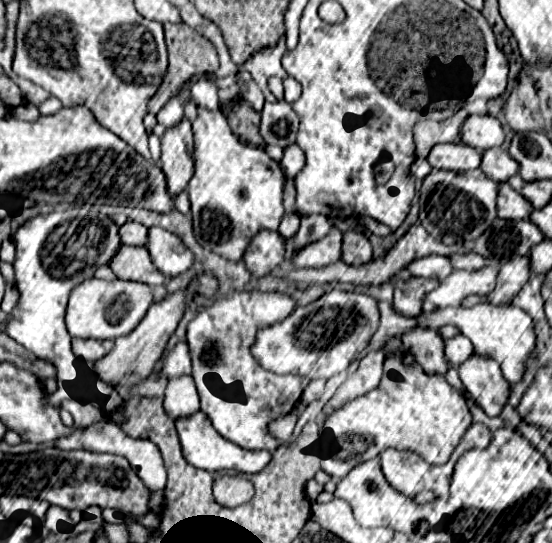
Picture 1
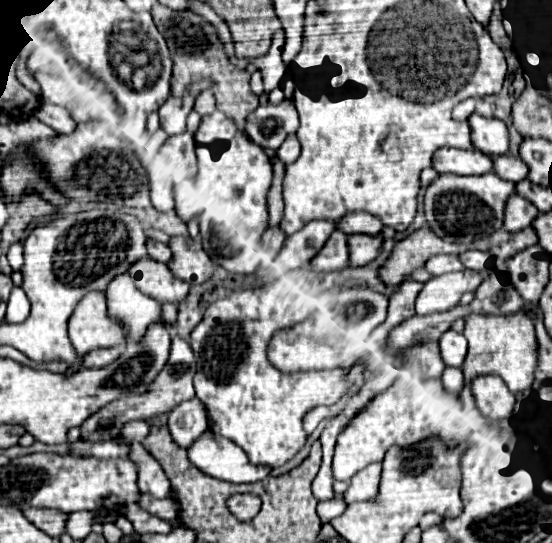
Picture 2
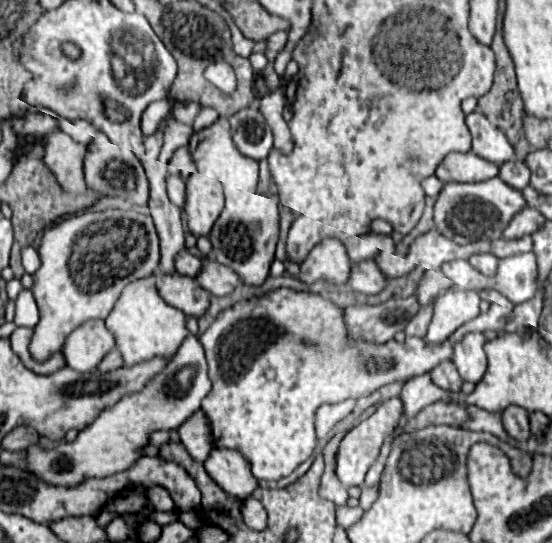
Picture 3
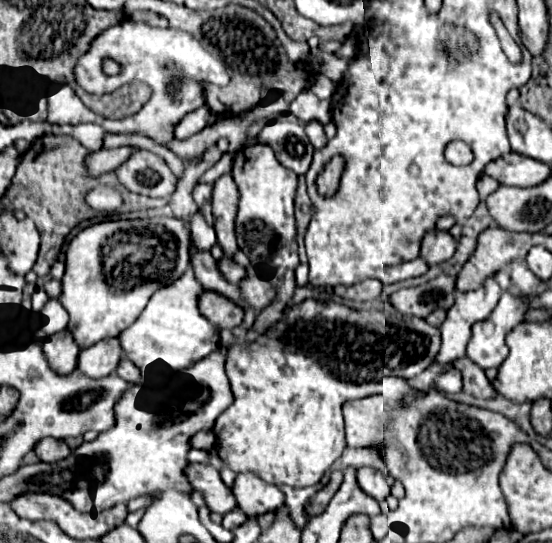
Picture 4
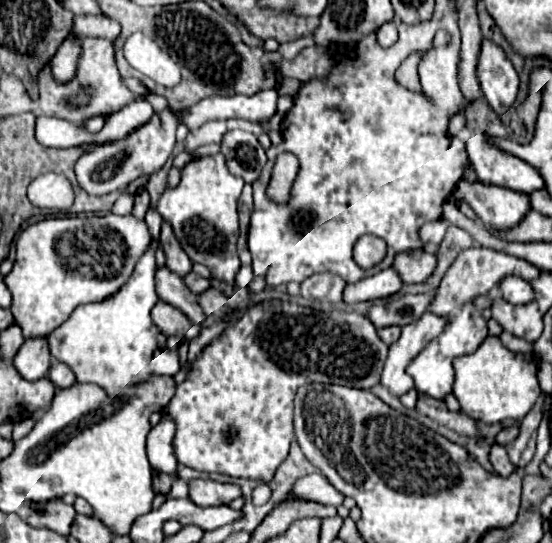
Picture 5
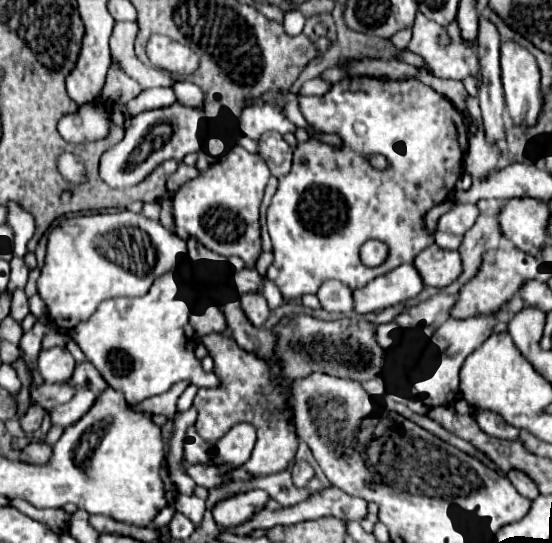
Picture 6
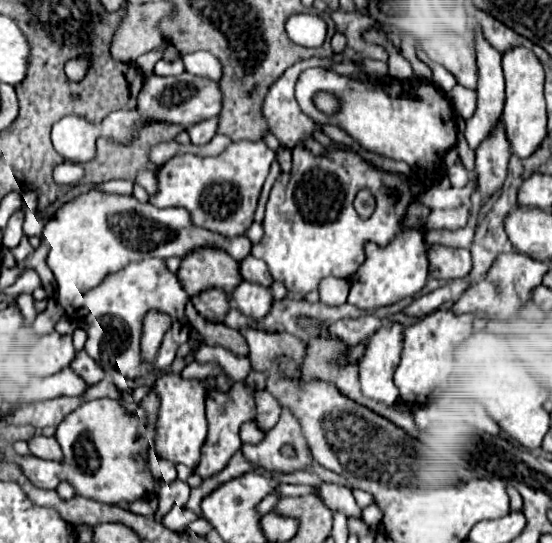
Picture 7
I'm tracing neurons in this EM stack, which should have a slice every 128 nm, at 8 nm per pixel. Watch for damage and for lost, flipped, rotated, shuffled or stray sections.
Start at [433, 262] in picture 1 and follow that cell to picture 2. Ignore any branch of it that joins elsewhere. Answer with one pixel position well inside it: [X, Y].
[438, 265]

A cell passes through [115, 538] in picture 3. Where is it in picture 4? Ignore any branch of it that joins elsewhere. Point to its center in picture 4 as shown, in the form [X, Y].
[147, 454]

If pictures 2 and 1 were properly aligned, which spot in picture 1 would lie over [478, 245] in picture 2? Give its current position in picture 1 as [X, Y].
[483, 249]

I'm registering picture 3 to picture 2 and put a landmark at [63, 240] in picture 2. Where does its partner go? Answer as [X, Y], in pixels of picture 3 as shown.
[69, 241]

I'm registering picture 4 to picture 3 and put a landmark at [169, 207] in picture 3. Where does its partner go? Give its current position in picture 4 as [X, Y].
[190, 210]

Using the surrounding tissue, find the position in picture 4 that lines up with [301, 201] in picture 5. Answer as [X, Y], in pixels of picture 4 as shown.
[355, 194]

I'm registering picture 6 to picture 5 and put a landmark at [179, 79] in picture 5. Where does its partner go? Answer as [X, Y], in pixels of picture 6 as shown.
[197, 71]

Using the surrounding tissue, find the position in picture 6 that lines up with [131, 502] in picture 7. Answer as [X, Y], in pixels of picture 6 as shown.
[143, 514]

